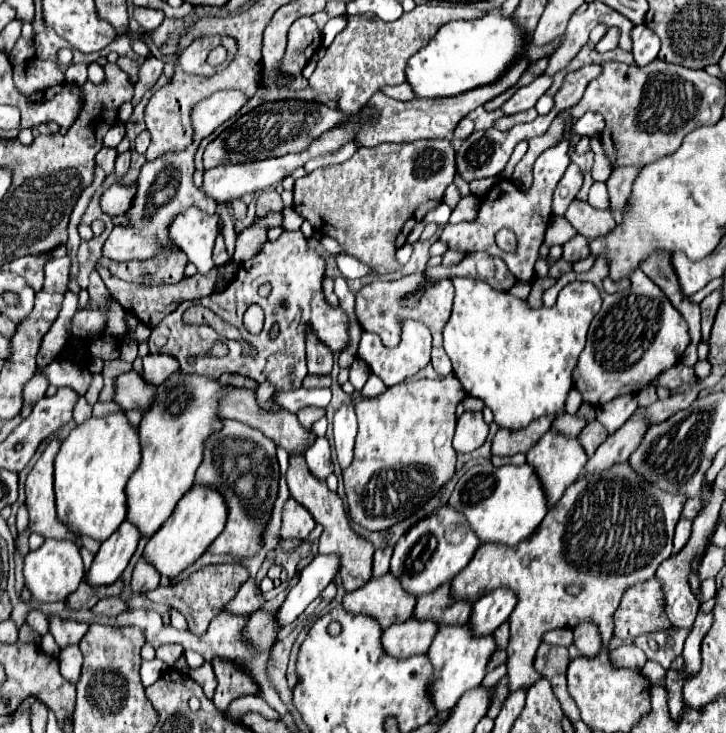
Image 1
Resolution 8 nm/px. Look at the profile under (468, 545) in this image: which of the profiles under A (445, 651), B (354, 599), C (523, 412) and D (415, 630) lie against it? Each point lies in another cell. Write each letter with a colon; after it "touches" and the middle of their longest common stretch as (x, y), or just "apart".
A: apart
B: touches (401, 585)
C: apart
D: apart

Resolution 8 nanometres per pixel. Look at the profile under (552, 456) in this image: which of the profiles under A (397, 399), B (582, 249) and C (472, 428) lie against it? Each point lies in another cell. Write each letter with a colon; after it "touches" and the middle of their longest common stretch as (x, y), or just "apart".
A: apart
B: apart
C: apart

